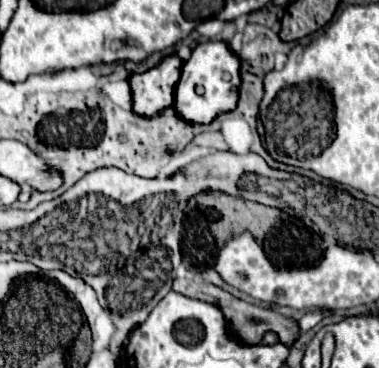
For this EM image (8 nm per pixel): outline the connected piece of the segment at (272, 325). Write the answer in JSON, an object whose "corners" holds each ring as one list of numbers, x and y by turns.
{"corners":[[176,278,172,290,174,290,174,292,180,292,180,294,184,294,184,296,188,296,188,298,198,298,198,300,212,302,212,304,220,306,222,314,226,316,228,326,234,330,234,334,236,334,238,338,242,338,242,340,248,342,248,344,260,344,262,334,268,332,268,330,278,332,278,336,282,338,282,342,288,344,288,346,292,346,294,340,298,338,298,326,296,326,294,320,286,320,282,314,278,314,278,312,274,312,274,310,266,310,266,308,258,308,258,306,252,306,252,304,244,304,240,298,228,294,226,290,222,290,222,288,218,288,218,286,212,286,212,284,196,284,196,282,192,282,192,280,178,280,178,278]]}

